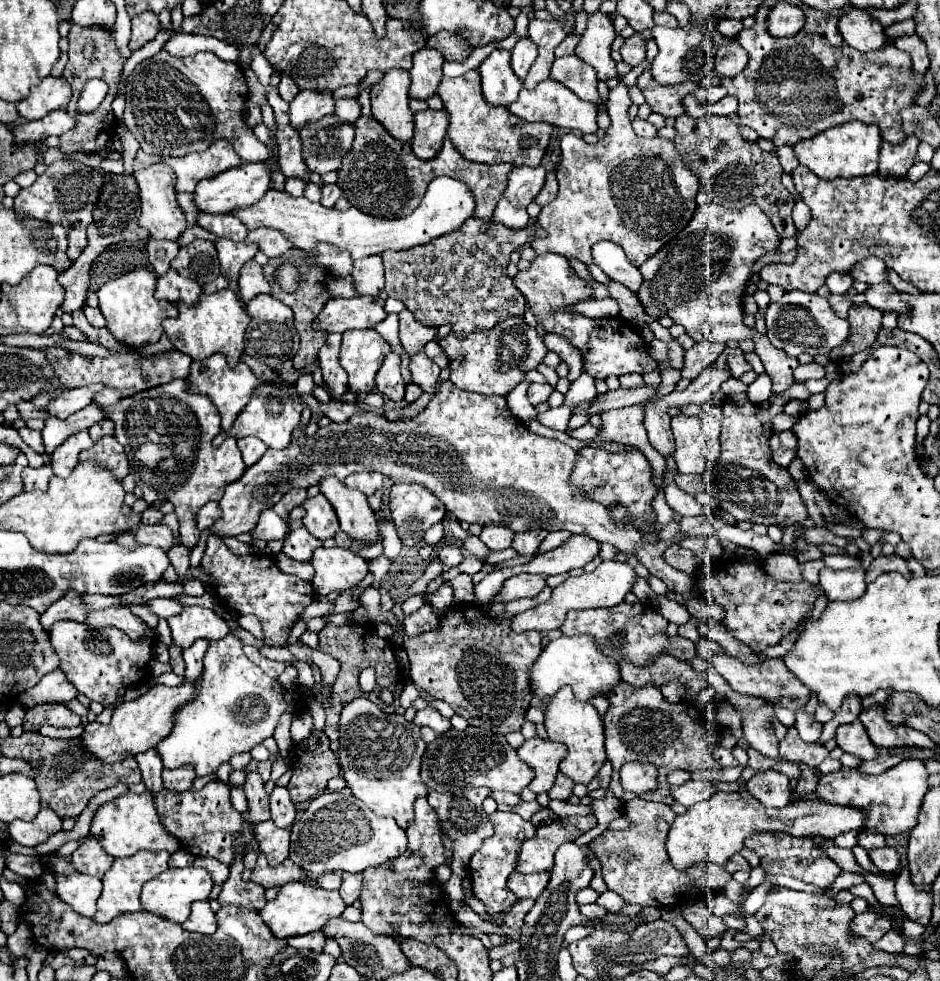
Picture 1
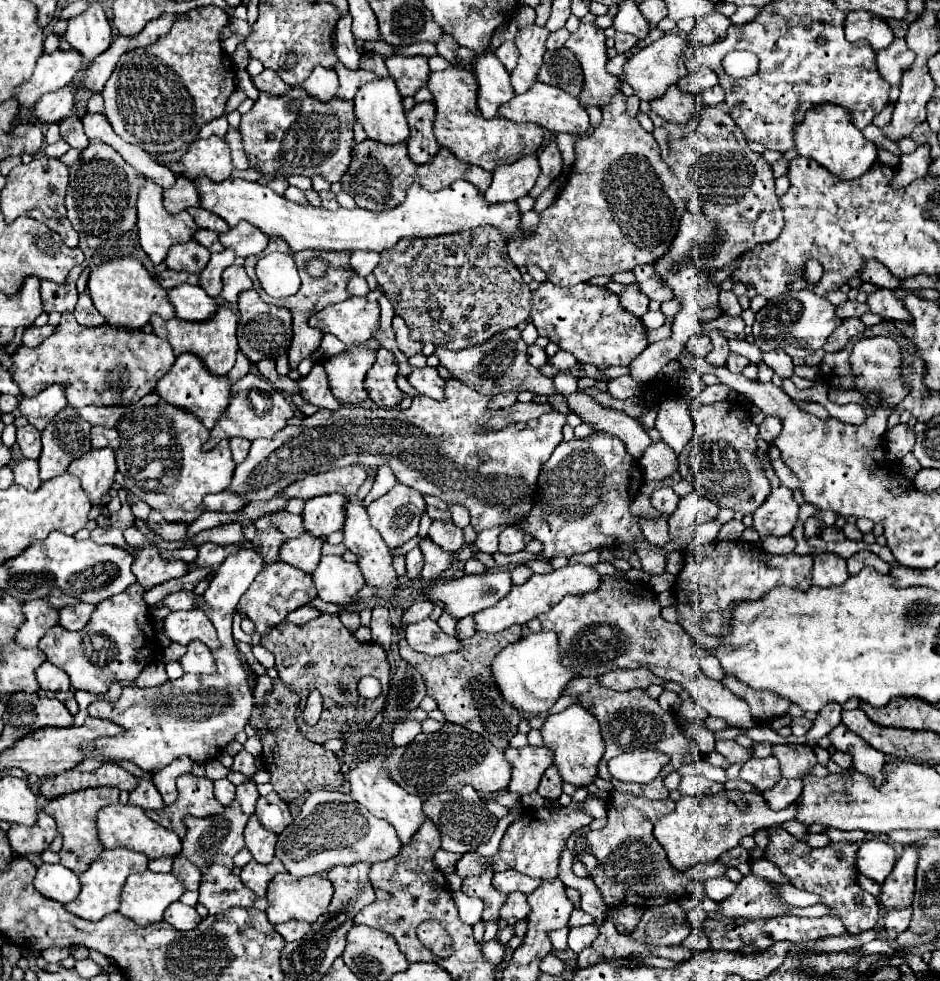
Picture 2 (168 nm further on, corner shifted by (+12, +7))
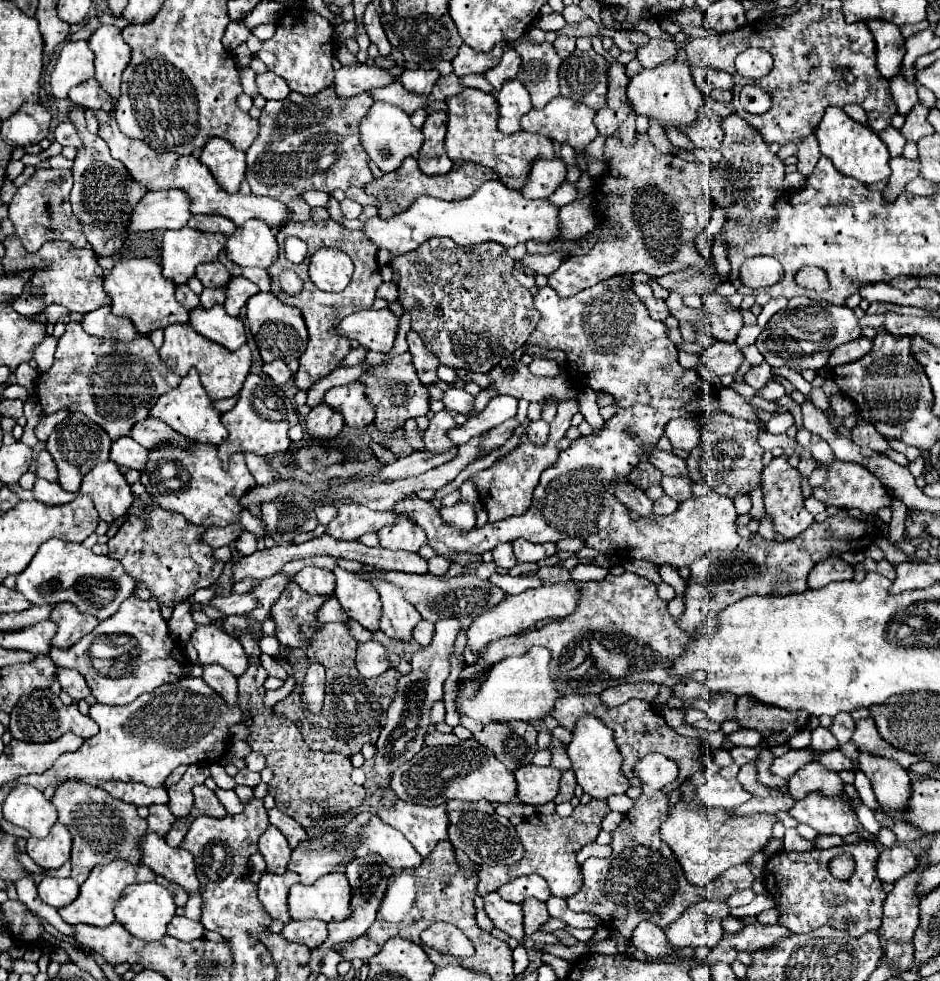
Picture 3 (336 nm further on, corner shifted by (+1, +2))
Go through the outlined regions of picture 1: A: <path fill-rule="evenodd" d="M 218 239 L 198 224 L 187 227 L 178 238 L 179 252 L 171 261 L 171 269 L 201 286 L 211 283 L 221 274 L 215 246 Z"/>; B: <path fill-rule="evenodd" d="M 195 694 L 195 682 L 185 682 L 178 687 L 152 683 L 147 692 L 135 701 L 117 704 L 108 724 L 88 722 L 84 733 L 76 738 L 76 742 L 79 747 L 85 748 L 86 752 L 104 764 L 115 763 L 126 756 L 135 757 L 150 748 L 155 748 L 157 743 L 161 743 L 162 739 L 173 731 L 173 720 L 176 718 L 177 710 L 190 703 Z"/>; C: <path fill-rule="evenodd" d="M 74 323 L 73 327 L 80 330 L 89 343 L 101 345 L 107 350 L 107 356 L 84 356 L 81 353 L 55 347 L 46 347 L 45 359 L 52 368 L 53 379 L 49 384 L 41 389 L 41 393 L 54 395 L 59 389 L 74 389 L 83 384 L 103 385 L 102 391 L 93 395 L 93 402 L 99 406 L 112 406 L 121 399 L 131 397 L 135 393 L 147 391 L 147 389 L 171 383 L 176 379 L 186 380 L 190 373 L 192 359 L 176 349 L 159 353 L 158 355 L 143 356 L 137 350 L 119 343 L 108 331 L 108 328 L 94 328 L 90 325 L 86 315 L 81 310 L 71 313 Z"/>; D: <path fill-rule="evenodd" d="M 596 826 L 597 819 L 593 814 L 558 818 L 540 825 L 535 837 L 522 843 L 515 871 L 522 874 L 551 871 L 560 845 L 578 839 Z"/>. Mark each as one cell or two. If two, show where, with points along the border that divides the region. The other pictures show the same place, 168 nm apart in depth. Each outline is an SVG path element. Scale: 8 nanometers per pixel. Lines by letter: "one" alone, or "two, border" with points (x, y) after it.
A: two, border (214, 243), (203, 238), (195, 238), (191, 242), (179, 246)
B: one
C: one
D: one

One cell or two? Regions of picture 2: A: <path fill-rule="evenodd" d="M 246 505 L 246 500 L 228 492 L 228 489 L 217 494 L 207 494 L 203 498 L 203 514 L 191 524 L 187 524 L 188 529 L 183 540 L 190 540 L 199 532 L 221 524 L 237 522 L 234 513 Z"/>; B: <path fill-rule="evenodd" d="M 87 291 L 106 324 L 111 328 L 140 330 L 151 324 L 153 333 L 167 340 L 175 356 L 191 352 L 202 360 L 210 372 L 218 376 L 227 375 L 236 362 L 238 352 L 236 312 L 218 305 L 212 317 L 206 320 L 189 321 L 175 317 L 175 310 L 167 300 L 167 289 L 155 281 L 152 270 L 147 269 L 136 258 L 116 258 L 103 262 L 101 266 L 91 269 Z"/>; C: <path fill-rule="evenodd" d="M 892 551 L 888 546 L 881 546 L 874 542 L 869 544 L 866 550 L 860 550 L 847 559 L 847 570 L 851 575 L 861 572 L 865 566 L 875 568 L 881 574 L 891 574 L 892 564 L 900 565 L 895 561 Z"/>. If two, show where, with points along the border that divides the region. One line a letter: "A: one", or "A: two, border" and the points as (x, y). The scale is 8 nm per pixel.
A: two, border (203, 512), (218, 512), (233, 513)
B: two, border (175, 317), (166, 320), (157, 314), (153, 314), (149, 318), (149, 322)
C: two, border (866, 549), (869, 549), (891, 564)

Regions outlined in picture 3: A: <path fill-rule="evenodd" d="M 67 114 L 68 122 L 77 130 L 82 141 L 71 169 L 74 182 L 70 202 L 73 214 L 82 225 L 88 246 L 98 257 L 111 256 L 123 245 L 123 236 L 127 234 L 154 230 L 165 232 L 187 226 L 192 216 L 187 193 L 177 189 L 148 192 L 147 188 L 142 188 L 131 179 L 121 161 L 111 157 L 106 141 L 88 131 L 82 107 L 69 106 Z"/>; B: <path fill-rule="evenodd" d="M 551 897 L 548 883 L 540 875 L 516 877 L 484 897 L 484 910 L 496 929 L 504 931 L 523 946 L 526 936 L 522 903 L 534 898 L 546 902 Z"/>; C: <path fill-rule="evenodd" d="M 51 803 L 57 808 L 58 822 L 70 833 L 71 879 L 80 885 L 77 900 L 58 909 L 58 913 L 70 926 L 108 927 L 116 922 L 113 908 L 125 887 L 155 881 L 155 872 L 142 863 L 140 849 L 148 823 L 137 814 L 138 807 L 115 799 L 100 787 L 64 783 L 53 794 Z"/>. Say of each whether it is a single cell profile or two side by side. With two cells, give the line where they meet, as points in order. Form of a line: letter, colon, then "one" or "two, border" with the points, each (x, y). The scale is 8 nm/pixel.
A: two, border (147, 192), (134, 205), (128, 218), (128, 223), (123, 229), (123, 235)
B: two, border (498, 891), (506, 900), (521, 904)
C: two, border (141, 863), (132, 863), (119, 858), (107, 864), (98, 864), (90, 871), (80, 886)

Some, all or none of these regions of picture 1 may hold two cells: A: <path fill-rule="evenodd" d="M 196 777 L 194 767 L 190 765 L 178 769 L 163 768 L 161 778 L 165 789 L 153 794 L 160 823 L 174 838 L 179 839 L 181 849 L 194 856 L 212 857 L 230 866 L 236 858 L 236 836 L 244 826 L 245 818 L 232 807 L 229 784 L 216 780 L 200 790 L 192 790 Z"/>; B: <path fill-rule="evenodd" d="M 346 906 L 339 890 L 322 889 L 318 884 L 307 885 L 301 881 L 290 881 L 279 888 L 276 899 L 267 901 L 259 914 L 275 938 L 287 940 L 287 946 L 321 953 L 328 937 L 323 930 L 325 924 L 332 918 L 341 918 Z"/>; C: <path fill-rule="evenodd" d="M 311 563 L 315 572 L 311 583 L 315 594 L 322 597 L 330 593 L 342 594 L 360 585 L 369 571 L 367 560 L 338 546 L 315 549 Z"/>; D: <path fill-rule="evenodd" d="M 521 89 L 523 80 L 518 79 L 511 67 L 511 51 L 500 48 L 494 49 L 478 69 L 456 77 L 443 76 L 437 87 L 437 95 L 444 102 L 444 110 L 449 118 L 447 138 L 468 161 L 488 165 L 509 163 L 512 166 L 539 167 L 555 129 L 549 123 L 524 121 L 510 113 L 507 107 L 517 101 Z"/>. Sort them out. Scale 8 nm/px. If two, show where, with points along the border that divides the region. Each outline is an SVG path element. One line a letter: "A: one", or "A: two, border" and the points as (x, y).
A: two, border (165, 787), (167, 790), (176, 792), (190, 788)
B: two, border (322, 930), (318, 929), (304, 934), (292, 935), (286, 939)
C: one
D: two, border (477, 69), (480, 76), (480, 89), (483, 98), (493, 106), (506, 107)

